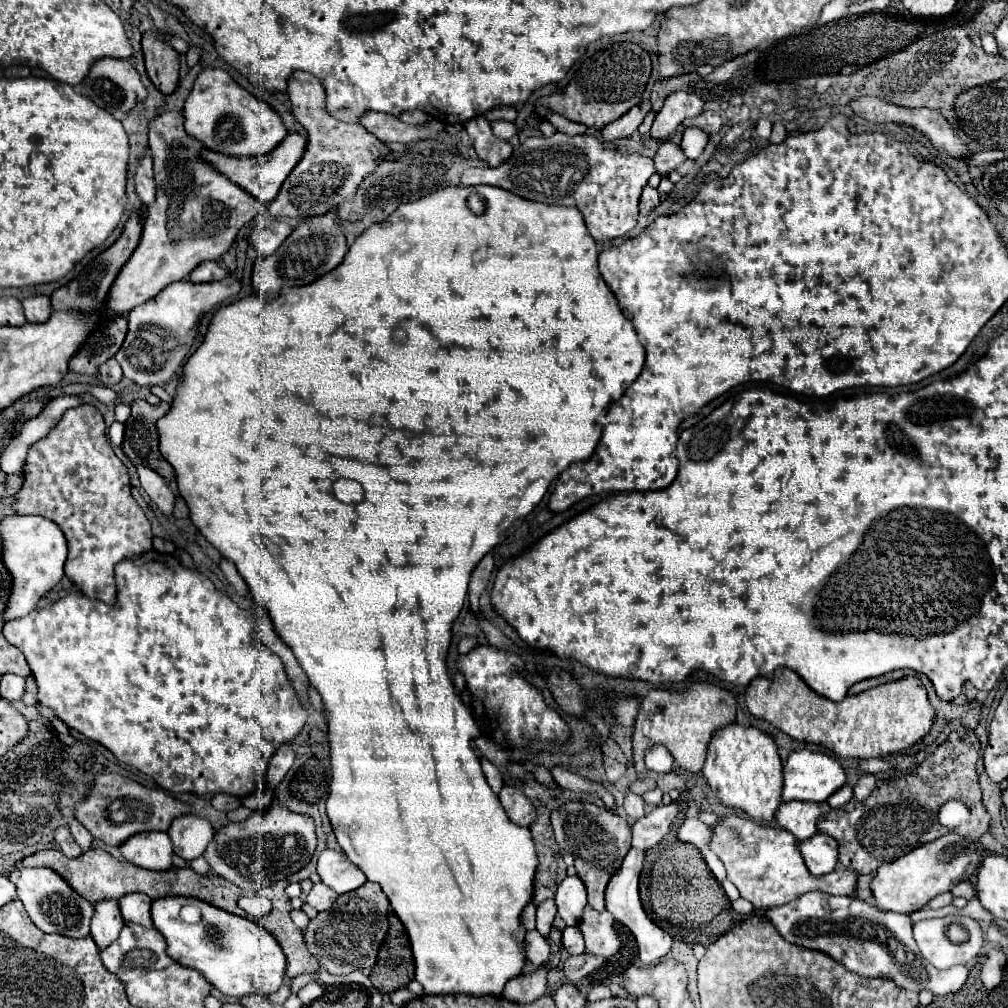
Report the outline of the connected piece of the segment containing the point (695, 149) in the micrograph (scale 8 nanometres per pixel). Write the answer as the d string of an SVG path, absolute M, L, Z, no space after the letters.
M687 128L683 132L681 148L689 160L697 160L709 142L709 135L701 128Z

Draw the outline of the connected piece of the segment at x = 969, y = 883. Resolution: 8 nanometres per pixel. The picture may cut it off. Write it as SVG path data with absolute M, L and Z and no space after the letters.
M974 875L966 881L961 881L951 889L953 897L964 897L970 901L976 891L977 877Z

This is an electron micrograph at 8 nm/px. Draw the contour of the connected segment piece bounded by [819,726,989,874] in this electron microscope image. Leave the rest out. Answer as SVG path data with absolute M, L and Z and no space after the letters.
M957 728L949 738L929 754L913 774L877 782L877 788L863 802L855 798L837 810L831 810L819 820L819 832L833 836L839 842L839 862L859 874L873 874L881 864L893 862L909 854L913 848L933 842L947 834L949 828L937 820L939 806L947 800L963 802L975 816L975 836L989 830L989 814L981 802L981 786L975 772L979 758L979 740L971 728Z

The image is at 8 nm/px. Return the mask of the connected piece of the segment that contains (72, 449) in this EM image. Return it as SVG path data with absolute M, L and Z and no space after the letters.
M83 404L79 408L67 410L59 422L49 430L45 438L29 446L27 462L23 466L23 484L19 492L13 496L11 508L17 514L37 514L55 522L67 538L69 556L65 562L65 576L79 586L79 590L97 598L109 606L117 604L117 588L115 588L115 564L139 556L151 550L151 524L137 502L131 498L131 484L127 466L115 456L111 444L105 438L105 422L101 412L95 406Z

